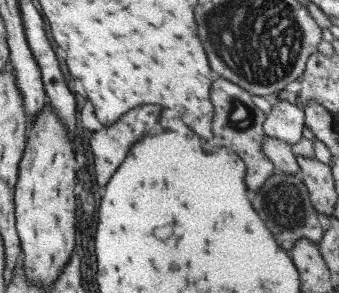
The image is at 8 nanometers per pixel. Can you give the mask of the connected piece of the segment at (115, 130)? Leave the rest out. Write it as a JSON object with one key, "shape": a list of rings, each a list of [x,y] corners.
{"shape":[[[141,105],[137,109],[129,109],[129,113],[123,113],[117,121],[92,133],[89,147],[93,150],[91,151],[93,153],[93,169],[95,169],[95,175],[101,188],[115,173],[115,169],[121,165],[121,161],[127,157],[127,153],[129,153],[127,149],[131,149],[133,143],[137,143],[145,133],[163,133],[163,127],[157,123],[159,113],[161,113],[161,105]]]}

